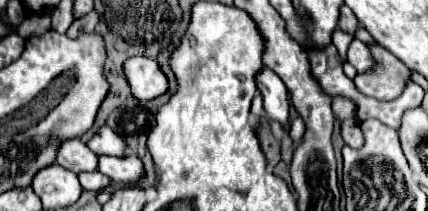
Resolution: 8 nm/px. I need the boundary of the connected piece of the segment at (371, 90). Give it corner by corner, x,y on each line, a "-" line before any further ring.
370,47
372,57
378,59
374,71
362,73
354,77
356,89
374,99
394,99
402,93
404,83
410,79
410,73
402,61
398,61
394,55
390,55
384,47

